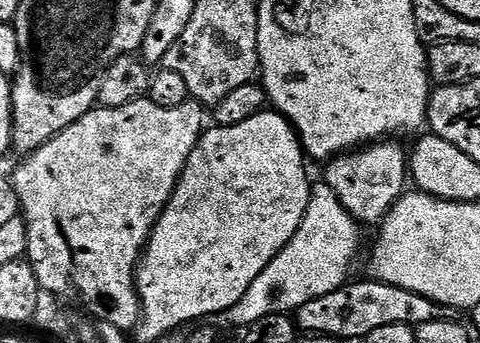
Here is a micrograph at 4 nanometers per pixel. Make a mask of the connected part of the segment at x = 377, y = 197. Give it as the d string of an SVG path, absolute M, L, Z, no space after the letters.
M377 141L367 144L357 150L347 152L343 155L337 155L335 159L327 164L324 171L323 182L338 197L338 201L347 211L356 218L357 223L367 225L379 225L384 222L384 218L392 212L392 207L400 196L405 194L406 186L410 179L410 159L406 154L406 147L400 141Z

